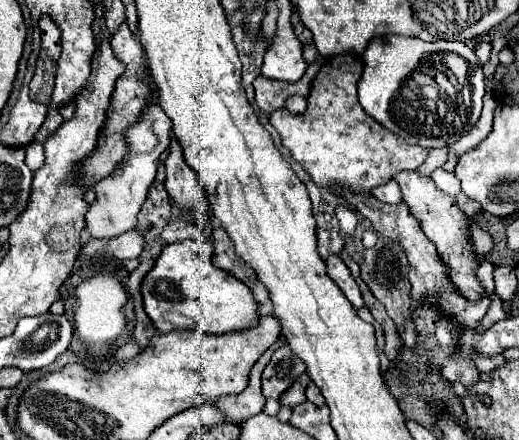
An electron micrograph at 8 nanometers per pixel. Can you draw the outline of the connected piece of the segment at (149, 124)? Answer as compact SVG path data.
M146 68L146 84L152 90L152 100L140 112L140 118L128 130L124 130L124 140L128 144L126 156L122 158L122 162L118 162L118 166L112 170L112 174L108 178L100 180L94 186L96 200L90 206L90 210L86 212L86 232L92 238L114 238L136 226L136 214L140 212L140 208L146 200L148 188L156 178L158 158L170 144L172 122L158 104L158 90L156 90L154 80L150 78L148 68Z

